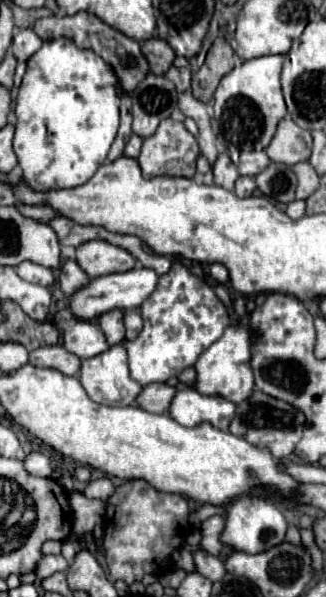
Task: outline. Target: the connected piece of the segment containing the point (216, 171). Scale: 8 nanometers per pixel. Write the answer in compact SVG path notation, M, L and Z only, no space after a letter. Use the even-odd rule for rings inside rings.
M221 153L213 163L213 175L215 175L215 185L231 191L235 187L239 171L237 171L237 165L233 165L233 161L229 159L229 155Z

